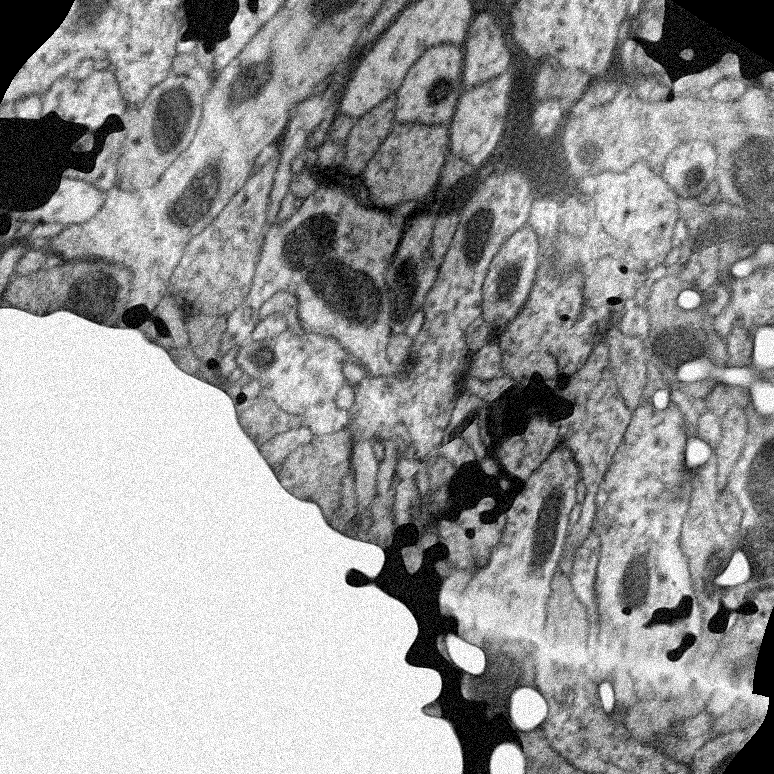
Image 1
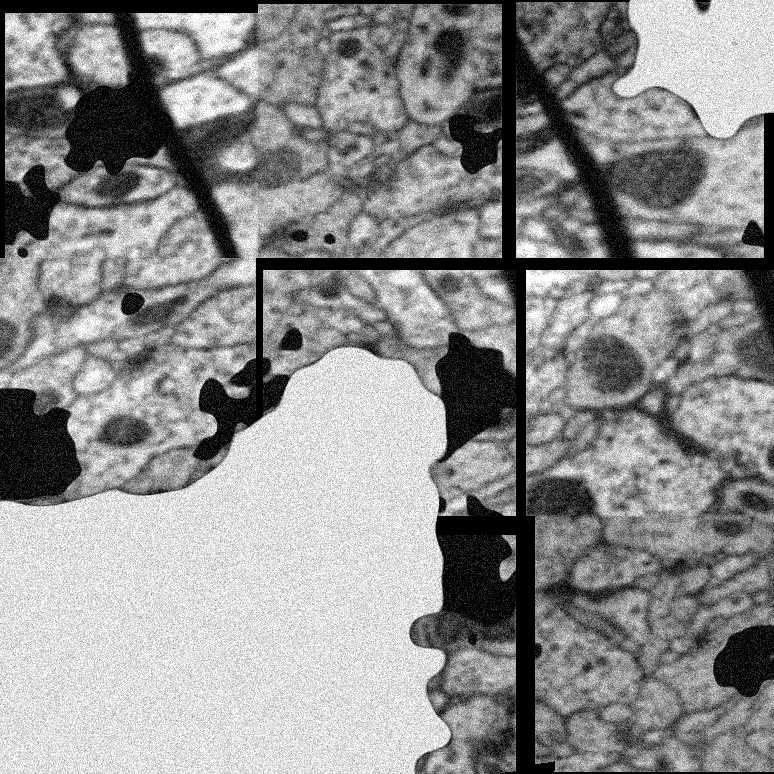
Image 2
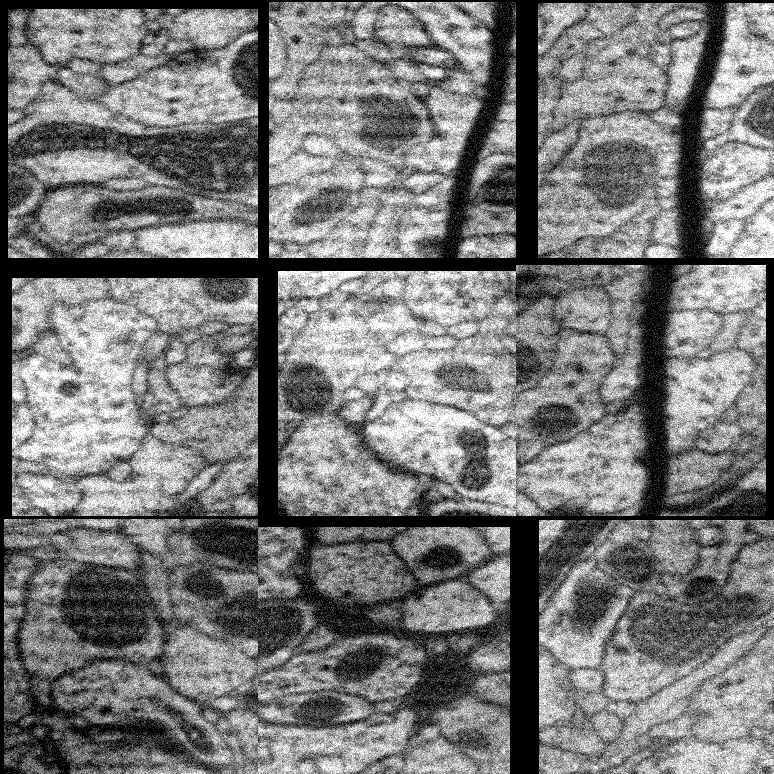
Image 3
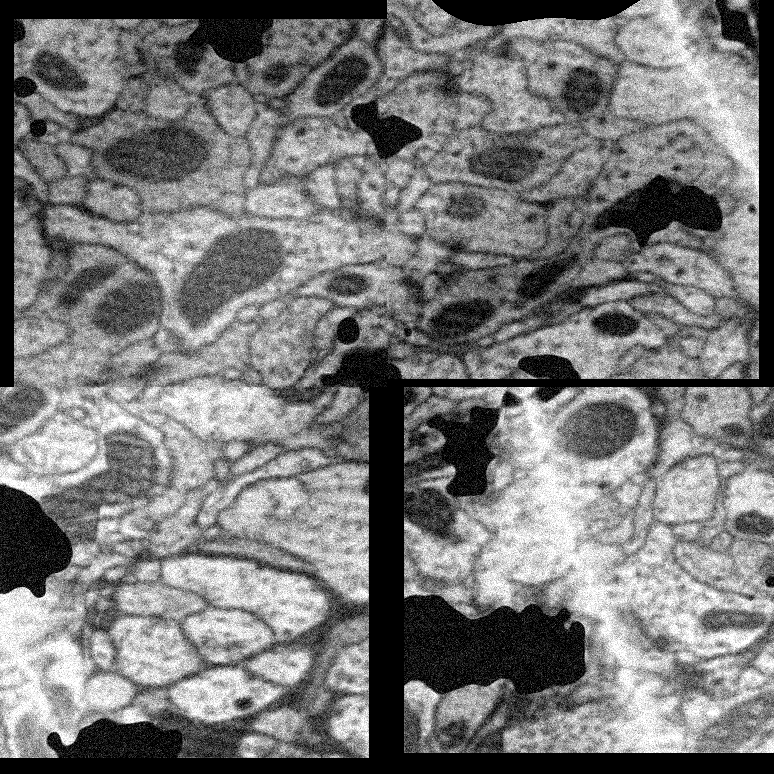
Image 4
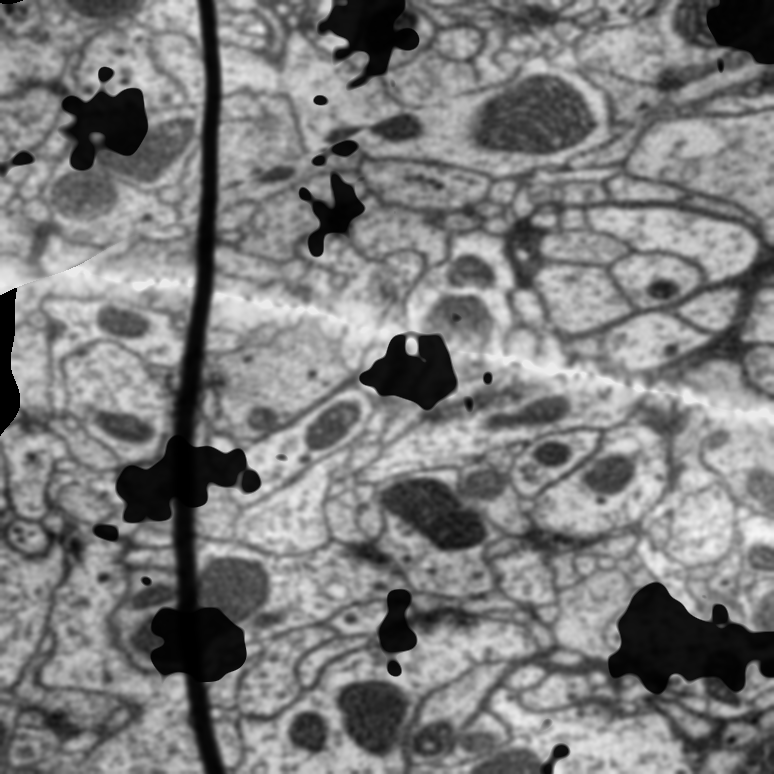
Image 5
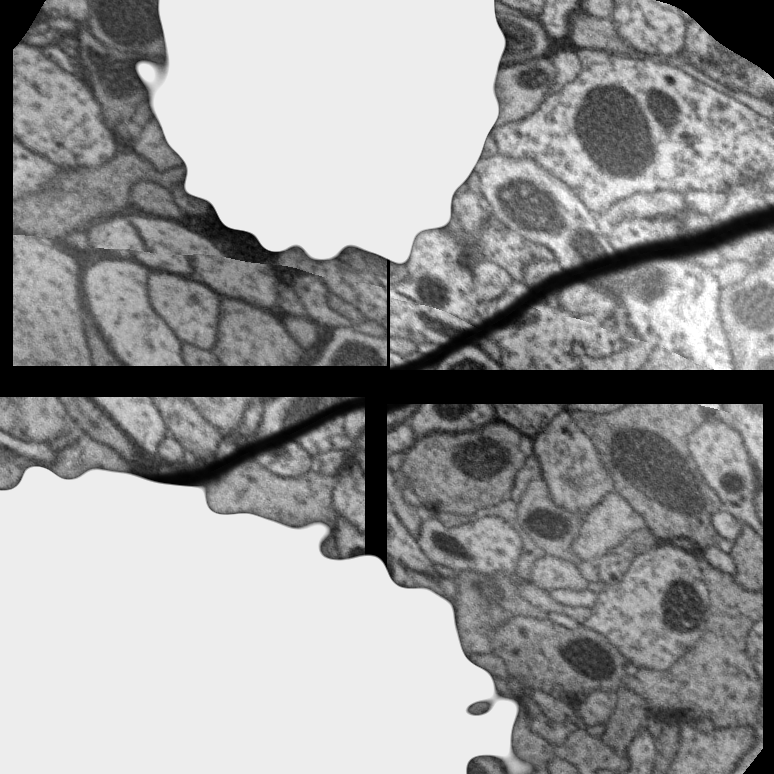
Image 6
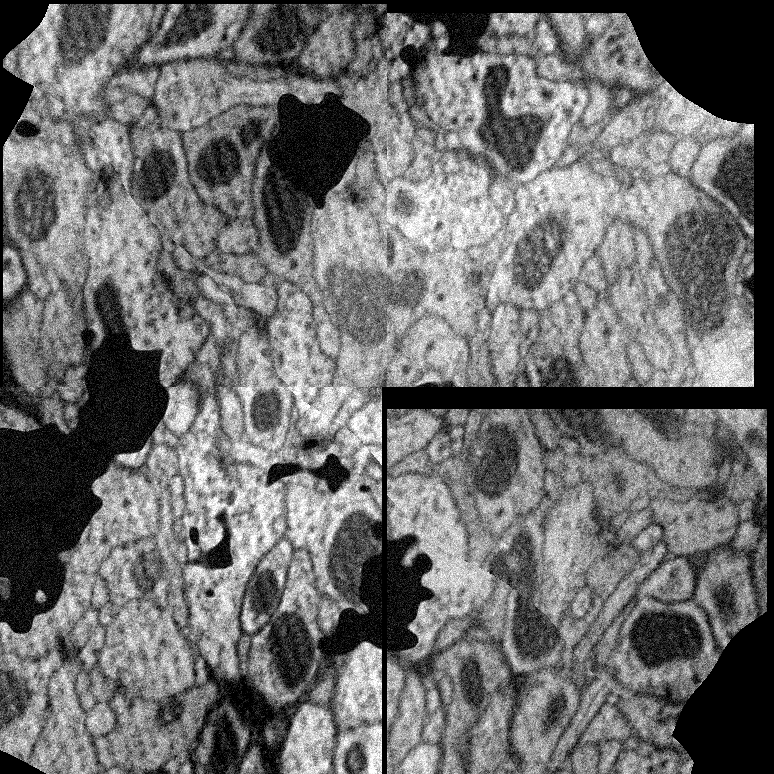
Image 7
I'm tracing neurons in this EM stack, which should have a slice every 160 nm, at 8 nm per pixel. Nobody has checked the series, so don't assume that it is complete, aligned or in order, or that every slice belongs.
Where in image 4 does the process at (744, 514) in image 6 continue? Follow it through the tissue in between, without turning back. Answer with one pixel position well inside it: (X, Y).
(106, 199)

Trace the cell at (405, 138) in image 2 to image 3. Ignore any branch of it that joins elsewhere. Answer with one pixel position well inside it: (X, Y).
(587, 198)

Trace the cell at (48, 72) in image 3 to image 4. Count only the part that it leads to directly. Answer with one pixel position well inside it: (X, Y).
(62, 446)

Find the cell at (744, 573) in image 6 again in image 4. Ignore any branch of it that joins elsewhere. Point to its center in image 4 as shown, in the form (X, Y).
(46, 163)

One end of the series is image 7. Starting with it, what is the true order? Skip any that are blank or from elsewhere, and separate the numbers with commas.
7, 3, 2, 1, 5, 4, 6

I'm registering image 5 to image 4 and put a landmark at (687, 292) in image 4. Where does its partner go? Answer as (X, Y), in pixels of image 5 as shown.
(306, 266)

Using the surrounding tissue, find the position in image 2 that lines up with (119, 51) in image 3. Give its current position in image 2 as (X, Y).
(593, 64)

